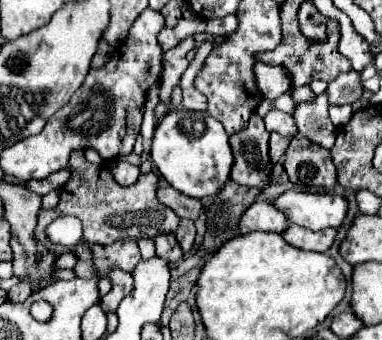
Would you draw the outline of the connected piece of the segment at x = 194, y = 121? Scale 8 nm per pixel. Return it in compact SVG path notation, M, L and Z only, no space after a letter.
M175 108L171 110L155 128L153 136L153 148L151 148L151 160L157 166L159 174L181 194L193 196L197 200L213 198L229 180L229 170L233 168L233 152L229 146L229 136L225 134L223 126L207 116L205 112L191 112L185 108Z

